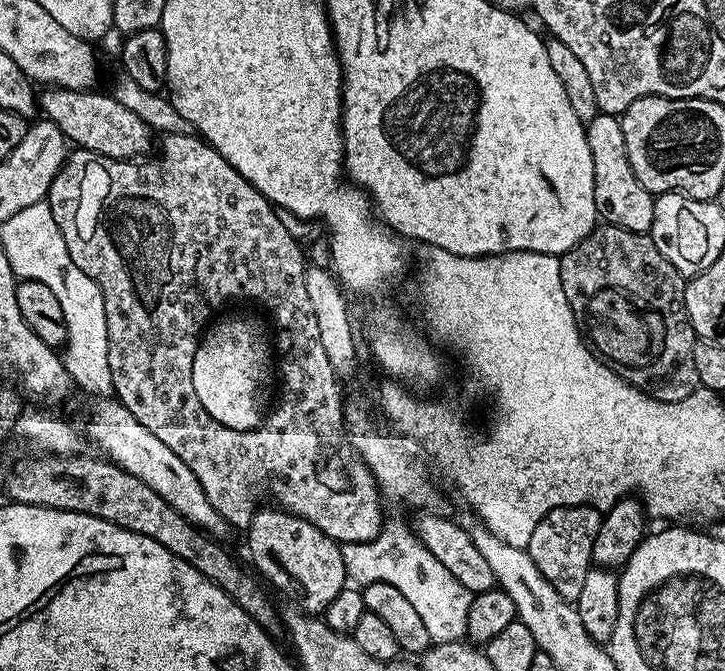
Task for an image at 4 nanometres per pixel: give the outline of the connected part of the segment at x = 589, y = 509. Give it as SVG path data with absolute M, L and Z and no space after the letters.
M571 504L565 508L555 508L534 526L534 534L530 534L530 542L526 550L542 570L542 578L562 594L562 598L575 601L578 594L582 594L582 585L586 582L586 574L594 567L592 563L592 551L594 550L594 538L598 534L598 526L602 519L599 508L593 508L591 504Z

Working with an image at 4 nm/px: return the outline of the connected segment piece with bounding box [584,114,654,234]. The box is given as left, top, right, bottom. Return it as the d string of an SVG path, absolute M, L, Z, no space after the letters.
M598 114L585 127L590 142L590 158L594 158L594 202L596 215L603 223L613 224L631 232L651 233L654 222L653 193L638 182L626 154L626 138L622 138L620 116Z

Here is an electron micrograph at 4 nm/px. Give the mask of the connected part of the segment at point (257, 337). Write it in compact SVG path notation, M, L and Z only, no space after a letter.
M218 320L199 337L200 345L195 345L194 348L196 353L192 371L194 394L198 394L198 402L202 402L206 414L210 414L210 418L222 422L222 426L226 426L230 430L257 428L263 422L266 409L269 407L268 395L271 392L273 395L274 392L273 341L270 339L269 333L268 336L264 333L263 326L255 324L252 320Z

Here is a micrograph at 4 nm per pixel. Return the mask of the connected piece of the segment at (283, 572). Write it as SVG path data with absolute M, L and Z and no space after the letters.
M279 506L268 507L272 508L261 507L254 513L246 529L248 552L256 563L255 571L273 589L276 587L286 599L292 600L288 602L300 611L323 614L349 583L343 547L322 534L318 526L298 518L294 513L286 512Z

